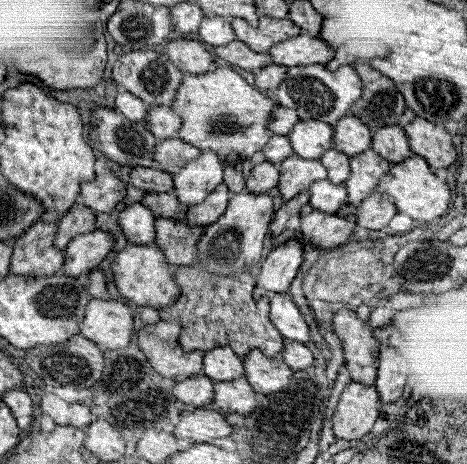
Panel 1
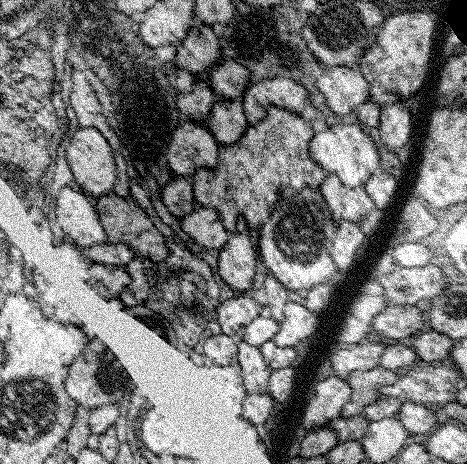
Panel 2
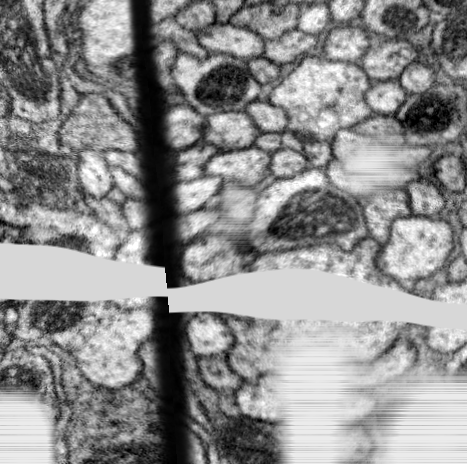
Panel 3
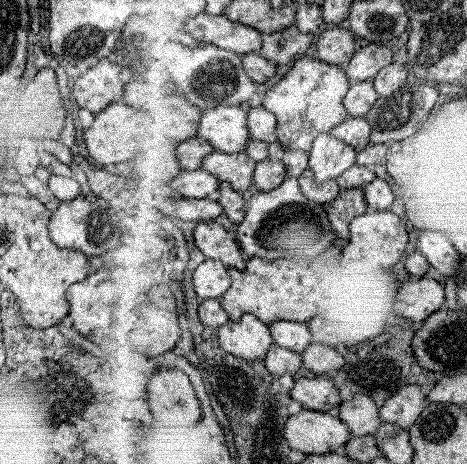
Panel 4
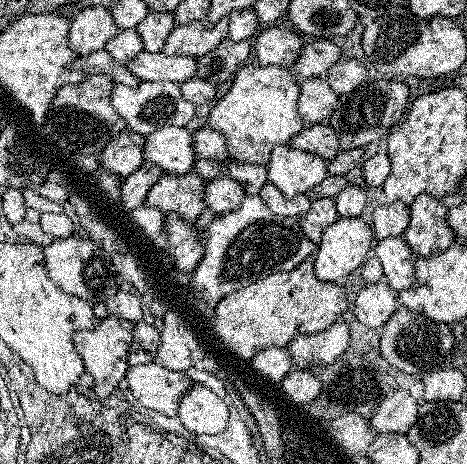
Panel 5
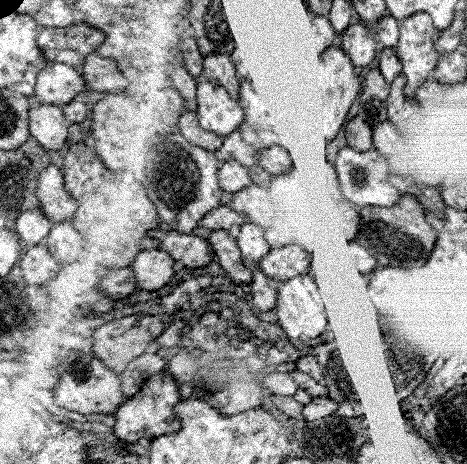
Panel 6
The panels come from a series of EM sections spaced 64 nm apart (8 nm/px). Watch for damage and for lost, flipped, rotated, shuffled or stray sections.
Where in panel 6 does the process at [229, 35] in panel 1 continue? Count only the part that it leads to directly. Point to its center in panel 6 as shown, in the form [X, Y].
[389, 66]

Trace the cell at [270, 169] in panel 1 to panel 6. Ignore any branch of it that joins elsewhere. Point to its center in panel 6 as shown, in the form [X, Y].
[234, 177]

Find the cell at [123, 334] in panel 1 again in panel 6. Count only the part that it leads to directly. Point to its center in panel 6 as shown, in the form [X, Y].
[48, 130]

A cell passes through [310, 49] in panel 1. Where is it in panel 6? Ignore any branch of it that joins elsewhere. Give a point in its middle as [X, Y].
[384, 139]

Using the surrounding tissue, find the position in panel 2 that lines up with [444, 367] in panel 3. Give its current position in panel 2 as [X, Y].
[319, 57]

